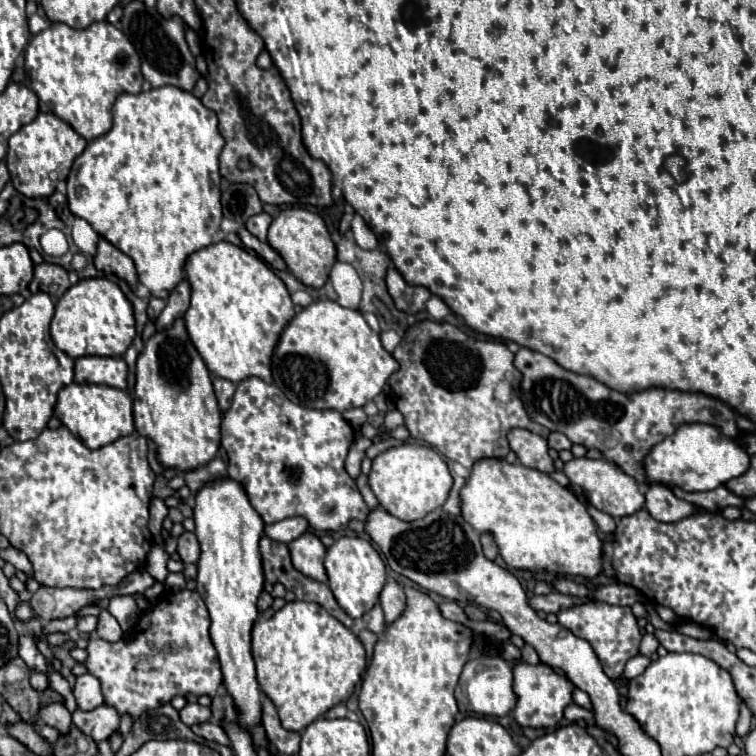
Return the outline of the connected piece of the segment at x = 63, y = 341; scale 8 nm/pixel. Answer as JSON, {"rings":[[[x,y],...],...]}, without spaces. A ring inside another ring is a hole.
{"rings":[[[82,279],[72,285],[56,303],[50,335],[56,347],[72,359],[86,355],[122,357],[136,335],[134,311],[126,295],[110,279]]]}

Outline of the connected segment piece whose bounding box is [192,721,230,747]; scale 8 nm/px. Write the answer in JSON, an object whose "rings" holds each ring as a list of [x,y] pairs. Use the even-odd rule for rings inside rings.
{"rings":[[[206,721],[206,723],[194,725],[192,731],[194,731],[196,735],[204,737],[206,741],[216,741],[216,743],[220,743],[220,745],[228,745],[228,747],[230,747],[230,737],[226,735],[226,731],[222,729],[220,723],[210,723],[210,721]]]}

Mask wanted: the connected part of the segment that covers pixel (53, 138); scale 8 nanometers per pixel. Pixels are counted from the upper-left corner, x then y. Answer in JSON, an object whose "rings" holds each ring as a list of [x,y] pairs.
{"rings":[[[38,113],[36,119],[20,127],[8,139],[6,167],[10,171],[12,185],[26,197],[48,197],[56,191],[58,181],[64,181],[70,173],[74,159],[84,151],[86,139],[80,137],[66,121],[54,113]]]}

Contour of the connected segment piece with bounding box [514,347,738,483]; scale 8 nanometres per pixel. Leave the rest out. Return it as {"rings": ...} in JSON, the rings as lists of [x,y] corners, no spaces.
{"rings":[[[526,347],[516,353],[514,365],[524,375],[520,385],[524,395],[522,403],[532,421],[544,425],[550,431],[564,433],[572,443],[584,445],[586,449],[600,449],[608,461],[614,461],[638,483],[644,483],[642,459],[650,447],[660,443],[666,435],[672,435],[682,423],[710,423],[718,425],[728,437],[738,435],[736,411],[728,403],[712,399],[704,393],[652,387],[626,395],[606,387],[594,377],[566,371],[554,359]]]}

